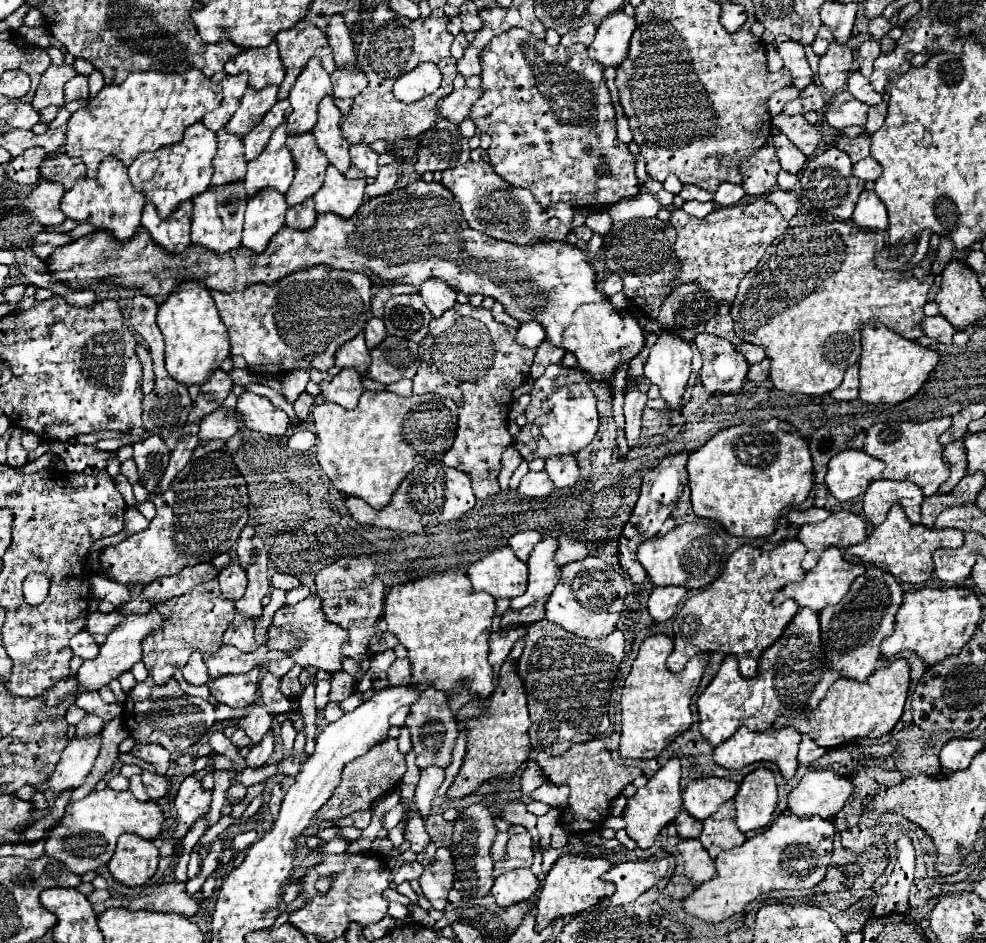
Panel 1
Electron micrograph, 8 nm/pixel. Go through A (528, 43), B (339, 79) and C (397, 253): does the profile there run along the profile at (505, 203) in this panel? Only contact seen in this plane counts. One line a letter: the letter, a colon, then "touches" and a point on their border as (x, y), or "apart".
A: touches (528, 190)
B: apart
C: touches (488, 235)

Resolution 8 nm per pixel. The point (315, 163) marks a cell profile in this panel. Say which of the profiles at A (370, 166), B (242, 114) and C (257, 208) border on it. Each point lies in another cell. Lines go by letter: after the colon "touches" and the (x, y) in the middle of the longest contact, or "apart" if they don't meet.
A: apart
B: apart
C: touches (285, 200)

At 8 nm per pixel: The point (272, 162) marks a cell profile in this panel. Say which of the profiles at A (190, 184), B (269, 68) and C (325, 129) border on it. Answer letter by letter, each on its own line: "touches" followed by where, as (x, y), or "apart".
A: apart
B: apart
C: apart

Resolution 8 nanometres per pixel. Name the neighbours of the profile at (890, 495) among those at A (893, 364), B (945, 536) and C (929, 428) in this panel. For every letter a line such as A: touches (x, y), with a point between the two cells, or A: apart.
A: apart
B: touches (902, 510)
C: touches (918, 486)

